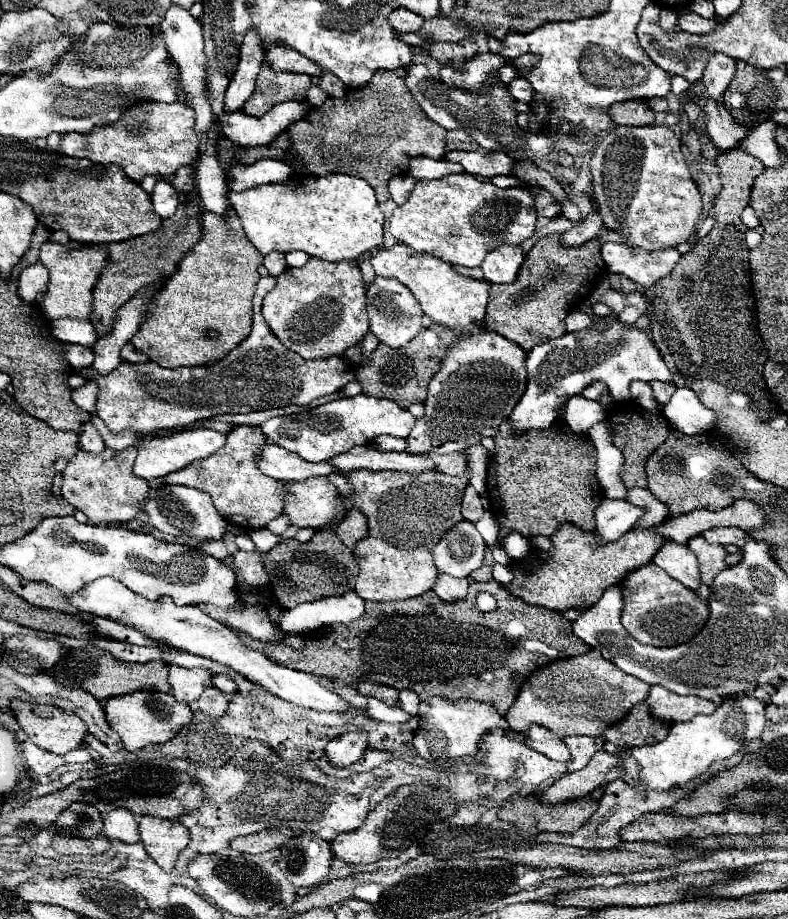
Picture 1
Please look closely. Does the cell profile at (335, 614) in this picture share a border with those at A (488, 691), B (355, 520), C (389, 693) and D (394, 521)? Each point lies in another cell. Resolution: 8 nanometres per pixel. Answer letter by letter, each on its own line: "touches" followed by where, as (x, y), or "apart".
A: touches (339, 622)
B: apart
C: apart
D: touches (358, 595)

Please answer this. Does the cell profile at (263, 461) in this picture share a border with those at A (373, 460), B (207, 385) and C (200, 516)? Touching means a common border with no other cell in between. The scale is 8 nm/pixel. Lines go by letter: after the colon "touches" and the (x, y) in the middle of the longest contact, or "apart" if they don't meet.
A: touches (332, 465)
B: apart
C: apart

